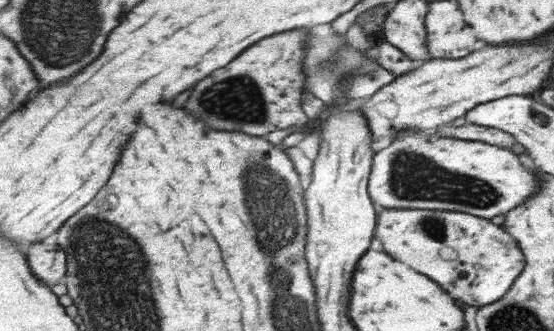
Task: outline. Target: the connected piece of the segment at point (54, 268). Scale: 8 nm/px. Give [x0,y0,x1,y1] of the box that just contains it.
[27,239,67,285]

